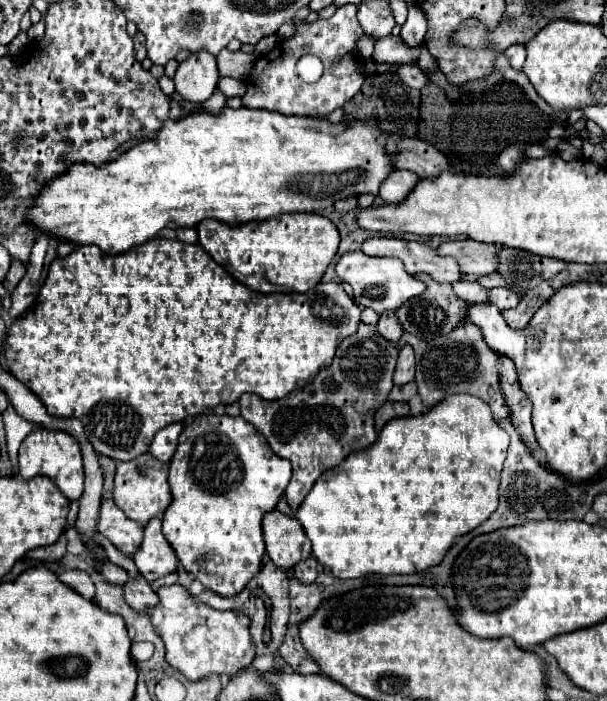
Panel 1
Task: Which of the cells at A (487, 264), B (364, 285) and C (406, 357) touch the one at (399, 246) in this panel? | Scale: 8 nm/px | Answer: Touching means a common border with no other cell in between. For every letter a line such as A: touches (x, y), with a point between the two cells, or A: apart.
A: touches (451, 257)
B: touches (389, 256)
C: apart

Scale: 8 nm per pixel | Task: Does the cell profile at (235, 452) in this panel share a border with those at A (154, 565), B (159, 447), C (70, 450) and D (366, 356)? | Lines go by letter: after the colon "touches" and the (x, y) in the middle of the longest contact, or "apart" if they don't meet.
A: touches (169, 542)
B: touches (176, 445)
C: apart
D: touches (271, 449)

